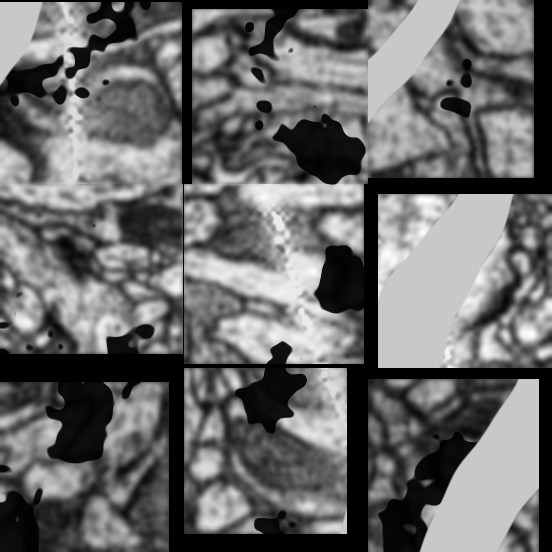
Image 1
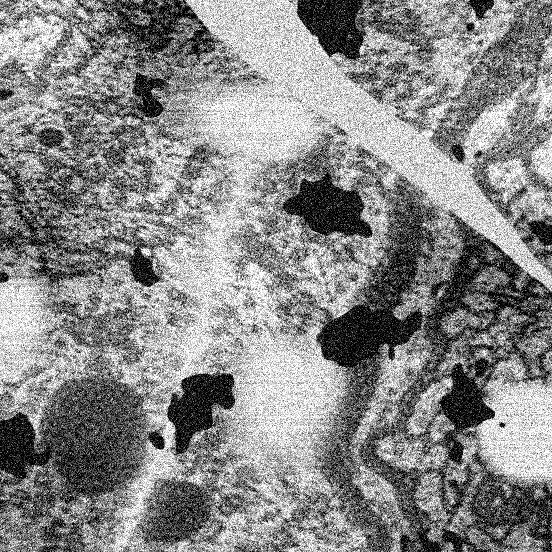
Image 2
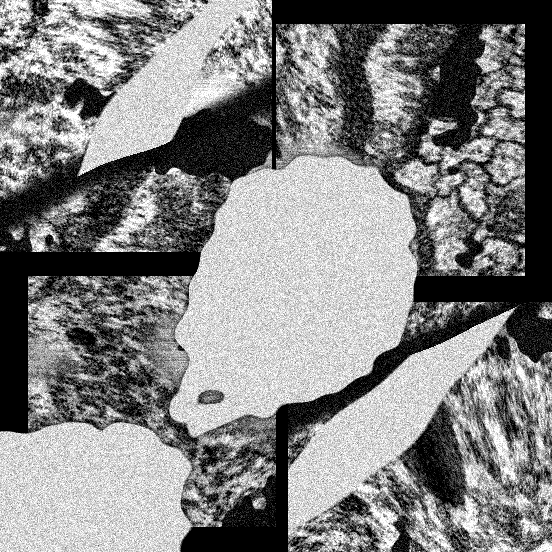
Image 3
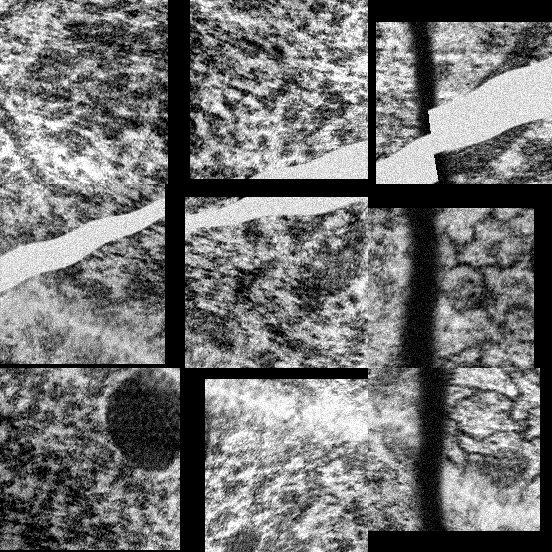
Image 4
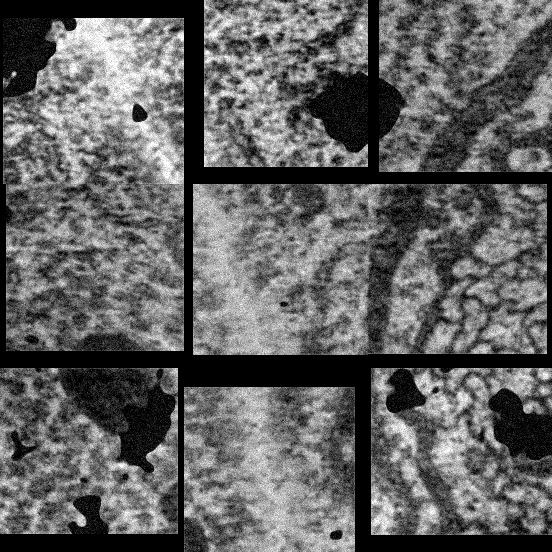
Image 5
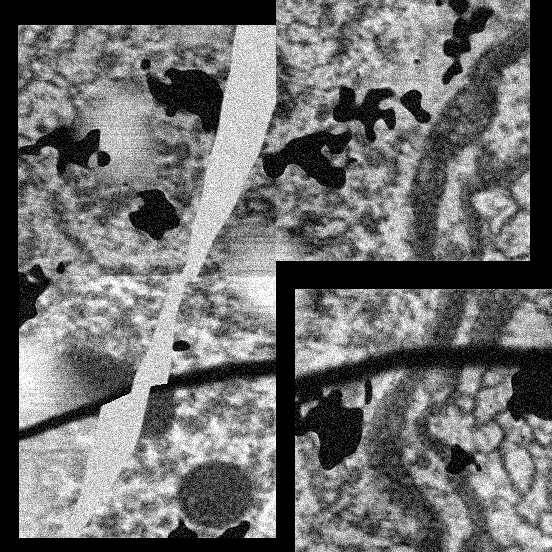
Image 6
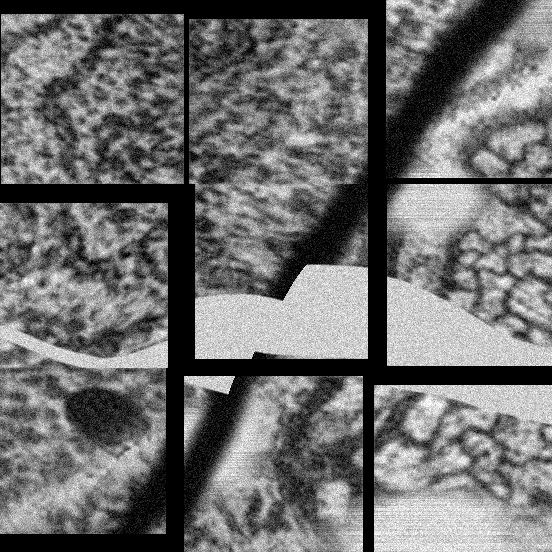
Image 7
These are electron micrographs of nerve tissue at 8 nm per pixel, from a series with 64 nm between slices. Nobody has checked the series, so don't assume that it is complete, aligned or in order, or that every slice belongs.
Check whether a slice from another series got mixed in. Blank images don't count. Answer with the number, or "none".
1

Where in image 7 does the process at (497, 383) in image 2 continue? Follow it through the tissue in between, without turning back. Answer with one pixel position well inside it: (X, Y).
(528, 302)

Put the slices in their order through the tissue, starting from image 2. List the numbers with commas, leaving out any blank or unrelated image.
2, 6, 3, 5, 4, 7

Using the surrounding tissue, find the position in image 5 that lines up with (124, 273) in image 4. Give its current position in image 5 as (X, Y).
(155, 267)

